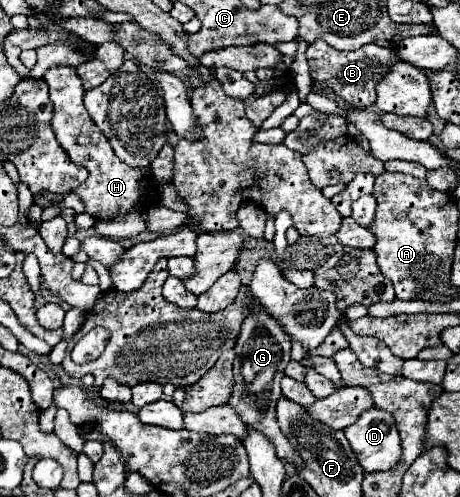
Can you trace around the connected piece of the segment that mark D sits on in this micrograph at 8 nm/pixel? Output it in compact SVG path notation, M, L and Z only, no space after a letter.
M370 408L344 432L364 472L384 472L398 464L402 446L392 414Z

